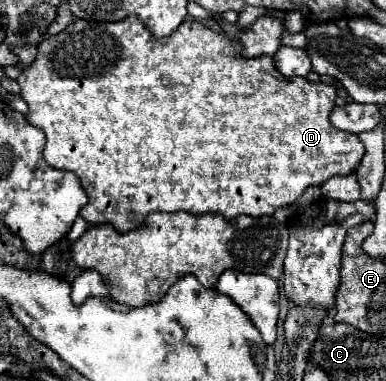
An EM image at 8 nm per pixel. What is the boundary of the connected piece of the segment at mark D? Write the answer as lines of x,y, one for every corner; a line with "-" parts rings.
125,17
123,21
115,21
115,23
75,19
61,33
51,35
49,39
39,43
35,61
21,71
17,83
21,87
21,97
29,107
25,119
31,125
43,129
45,133
45,147
43,147
45,161
55,169
73,171
75,175
79,175
83,189
89,195
89,203
81,209
81,217
89,225
109,223
121,233
139,227
151,211
165,211
165,213
185,211
191,215
219,213
227,221
235,219
237,215
253,215
253,217
273,215
275,209
295,203
295,199
307,187
323,185
327,179
335,175
353,173
365,153
363,143
359,141
357,135
339,131
329,121
329,113
335,107
335,99
337,99
335,87
325,83
309,83
303,77
283,77
273,67
273,59
269,55
245,59
239,55
239,45
231,41
223,31
213,29
203,21
191,17
187,17
173,35
161,39
155,37
139,21
139,17

